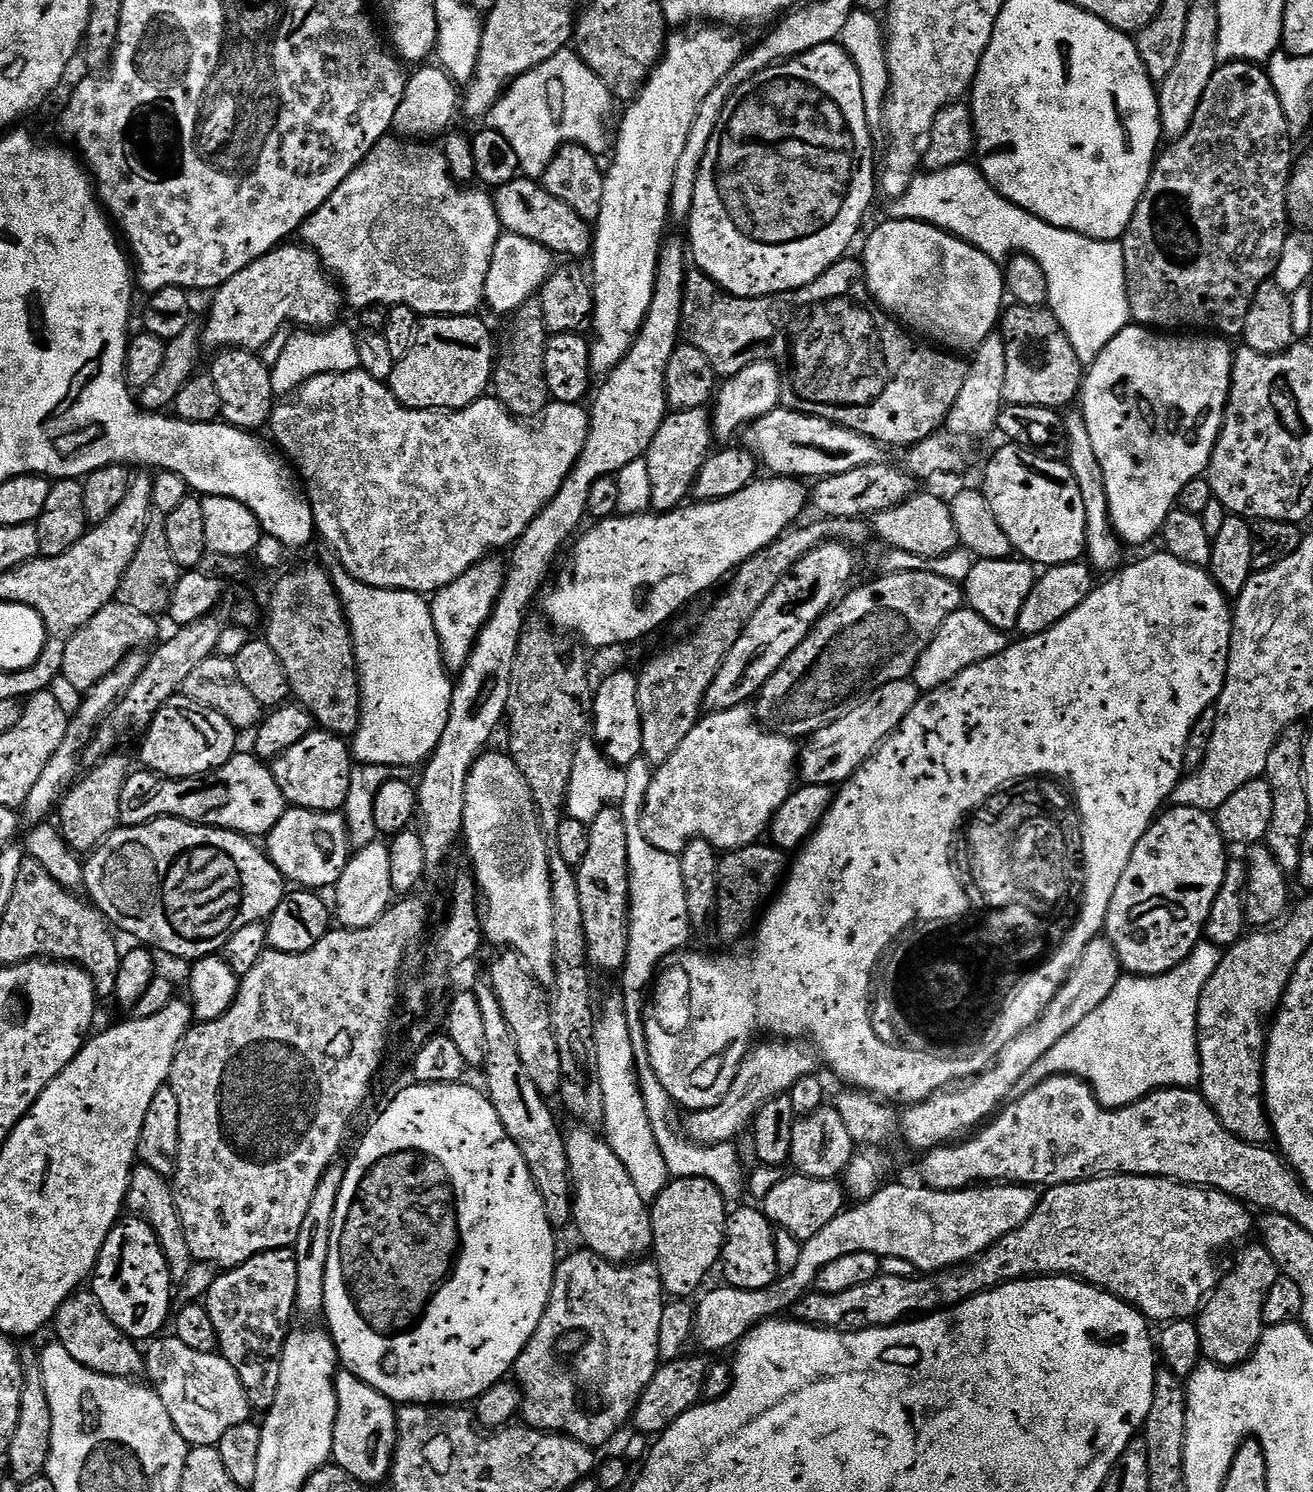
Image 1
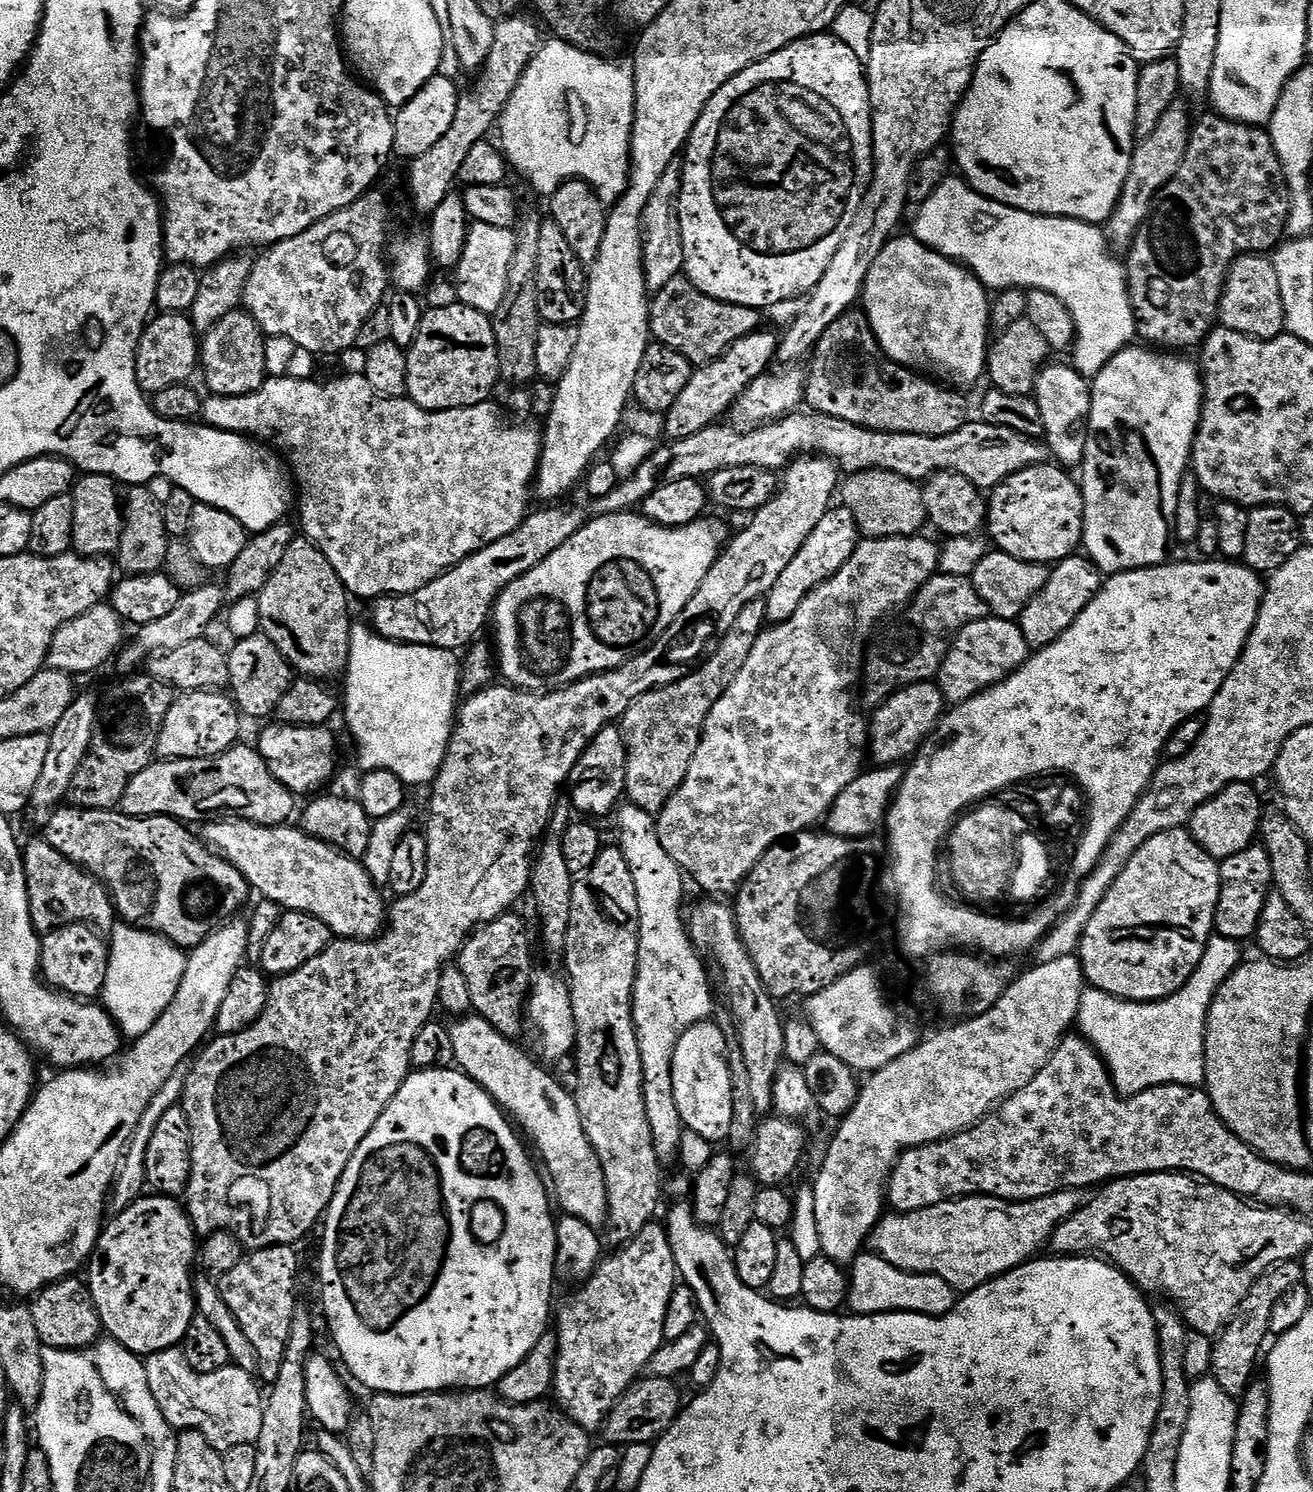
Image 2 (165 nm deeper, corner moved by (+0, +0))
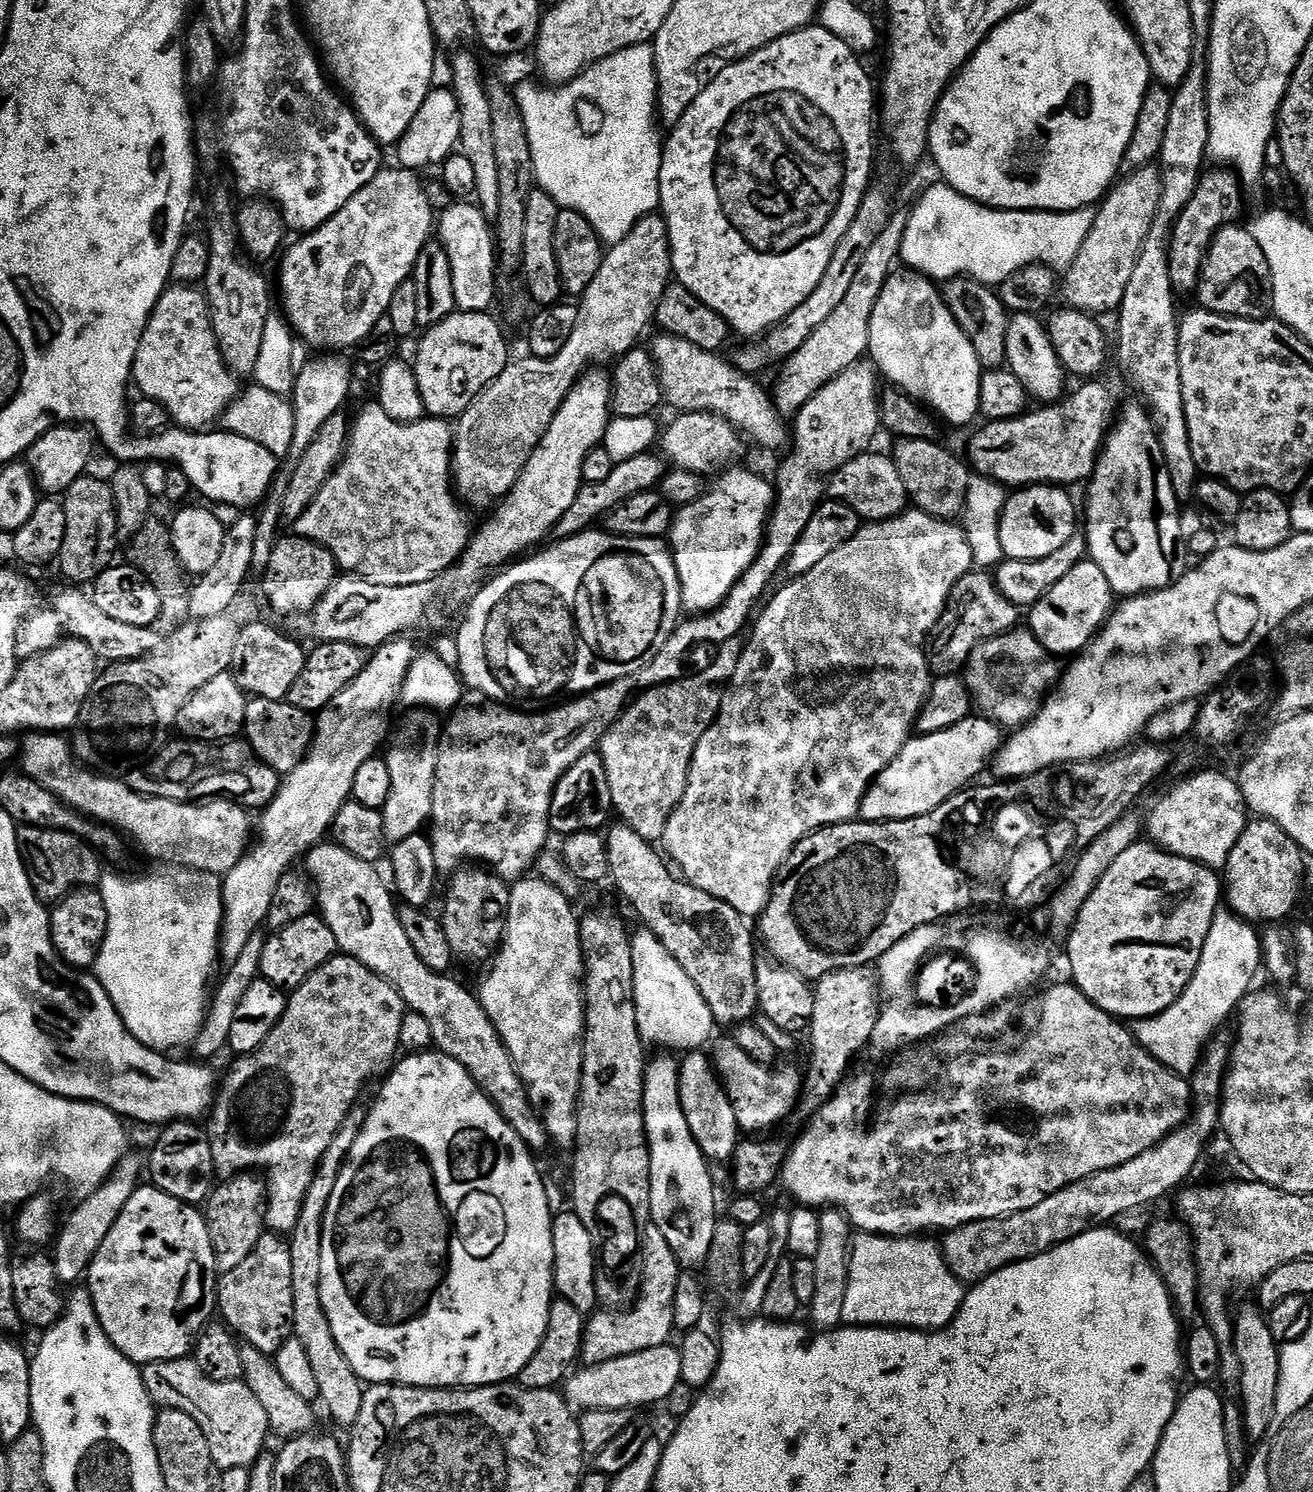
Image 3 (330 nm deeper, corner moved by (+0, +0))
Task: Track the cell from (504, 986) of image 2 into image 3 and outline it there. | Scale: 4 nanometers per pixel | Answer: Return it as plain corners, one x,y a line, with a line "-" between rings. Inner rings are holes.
469,870
461,871
459,874
453,875
451,877
452,880
448,884
448,893
444,896
444,913
439,913
438,919
440,925
442,926
442,930
446,930
446,942
450,942
450,950
452,951
453,957
457,961
465,960
468,964
480,964
483,962
491,961
492,957
496,955
497,948
500,947
500,941
504,939
504,917
508,915
508,894
510,891
509,885
505,882
505,880
493,874
488,870
476,870
480,872
468,872

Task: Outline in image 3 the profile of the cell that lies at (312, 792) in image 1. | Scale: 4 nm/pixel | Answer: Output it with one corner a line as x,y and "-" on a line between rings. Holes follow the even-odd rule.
252,698
248,701
243,731
246,743
259,756
260,761
268,764
275,772
281,774
293,772
304,761
308,749
312,746
313,731
313,717
298,710
298,706
289,704
287,700

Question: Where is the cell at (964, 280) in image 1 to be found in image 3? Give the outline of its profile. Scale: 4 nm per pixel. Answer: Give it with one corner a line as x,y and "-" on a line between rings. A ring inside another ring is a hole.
911,270
893,271
870,318
870,342
867,355
876,365
881,377
888,376
889,385
931,410
948,424
968,424
980,416
980,378
982,369
970,338
962,334
954,314
946,306
941,289
929,277

